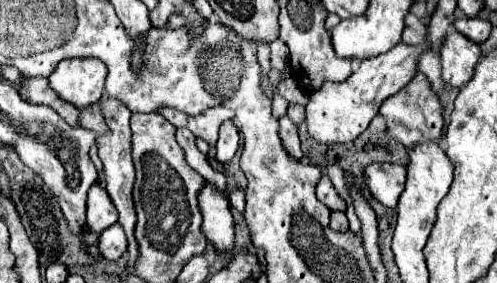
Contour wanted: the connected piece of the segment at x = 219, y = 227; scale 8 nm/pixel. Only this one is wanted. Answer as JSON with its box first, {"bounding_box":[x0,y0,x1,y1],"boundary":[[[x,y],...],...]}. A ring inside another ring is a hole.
{"bounding_box":[198,182,234,256],"boundary":[[[204,182],[202,190],[198,192],[198,204],[206,240],[216,248],[216,252],[226,256],[234,248],[234,218],[224,190]]]}

